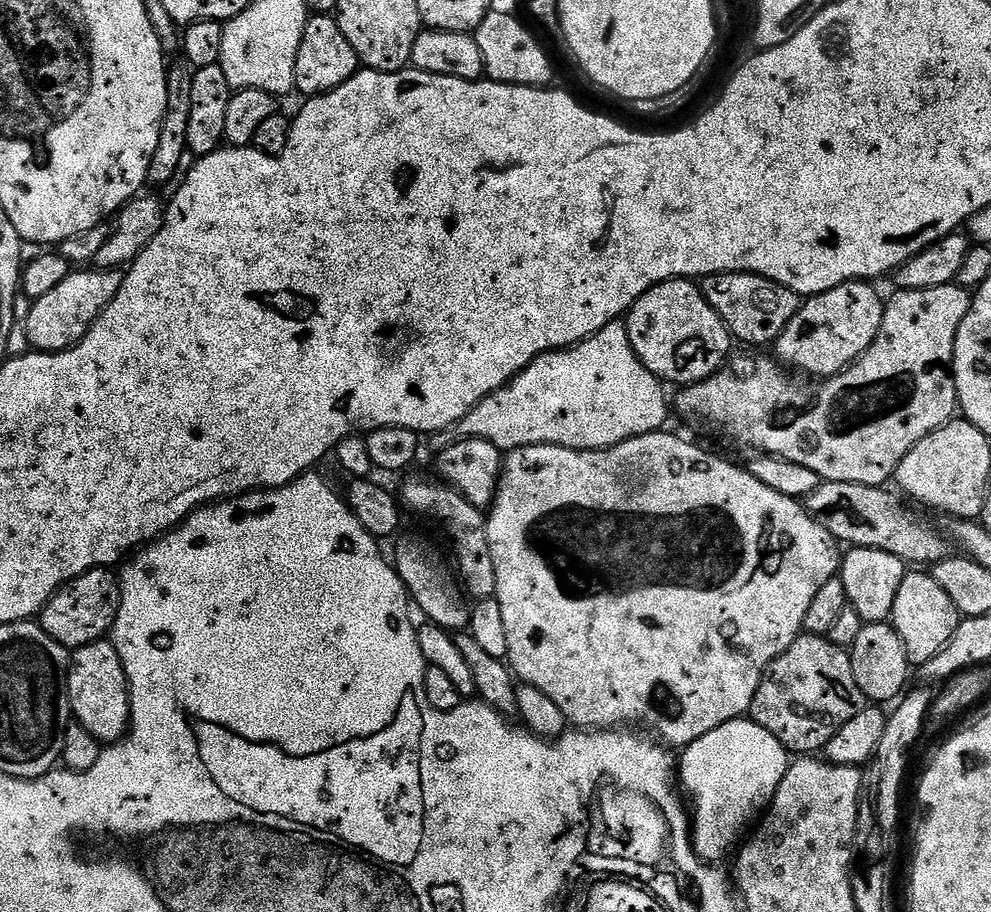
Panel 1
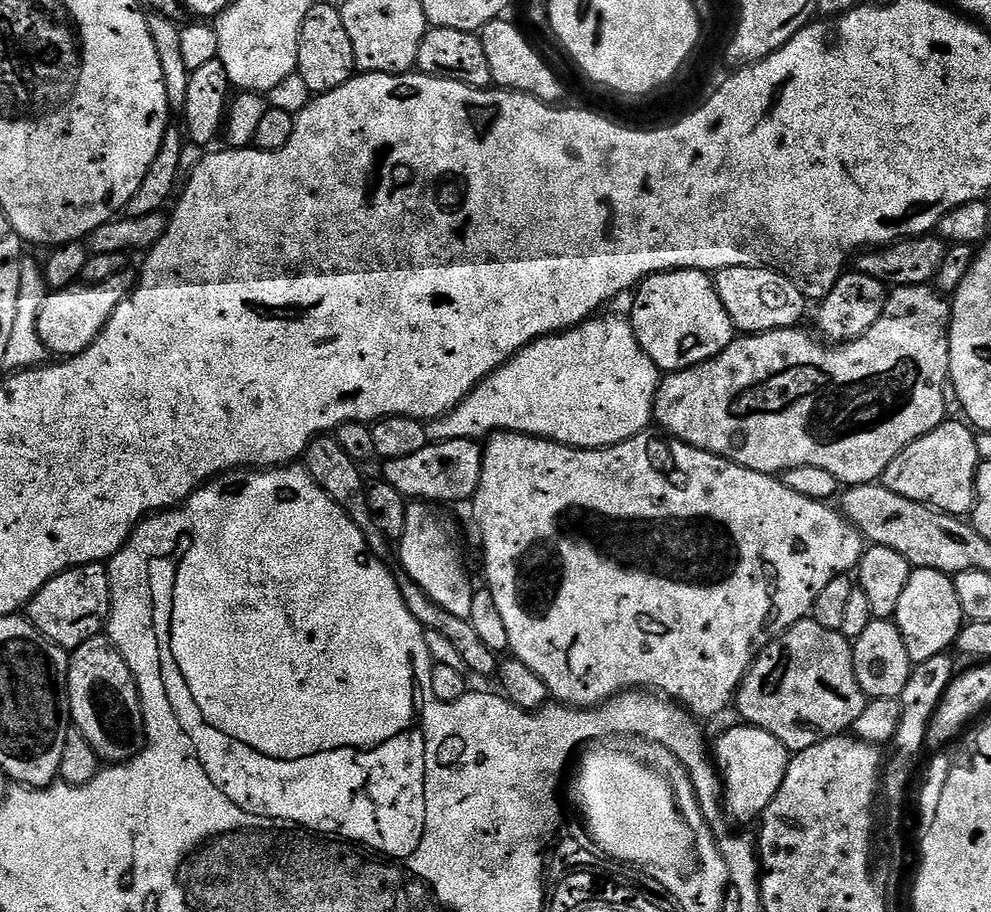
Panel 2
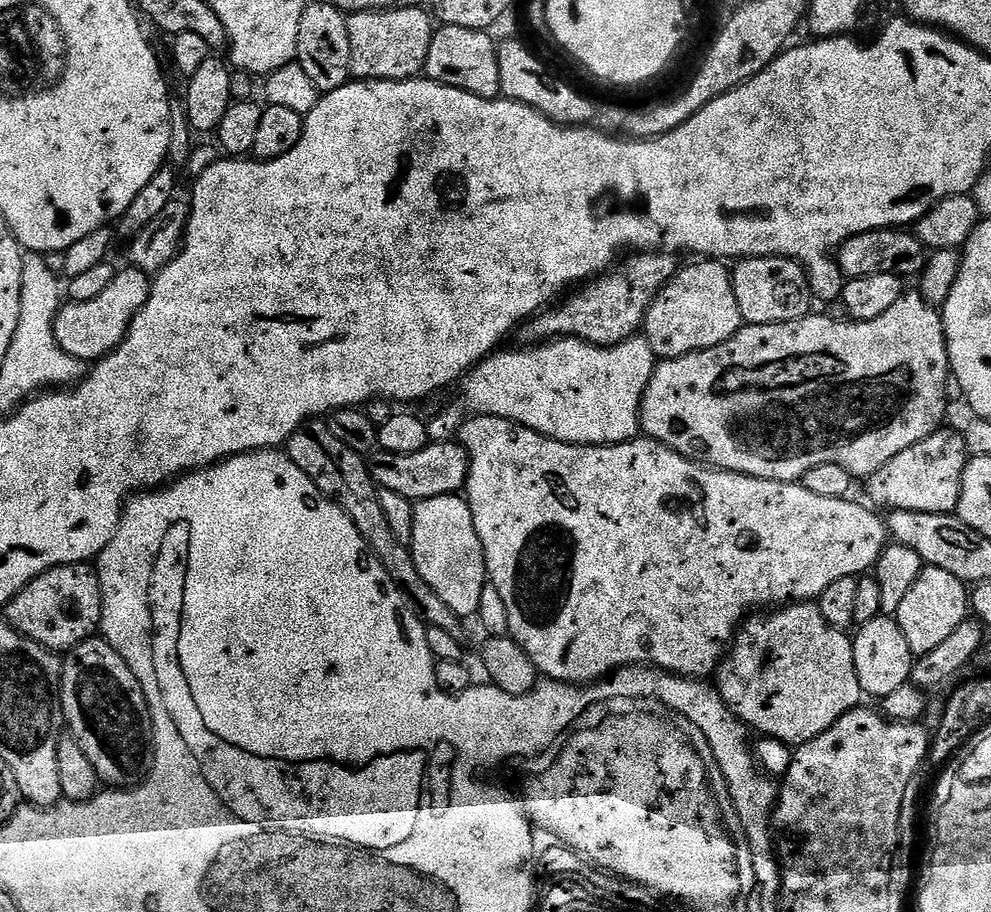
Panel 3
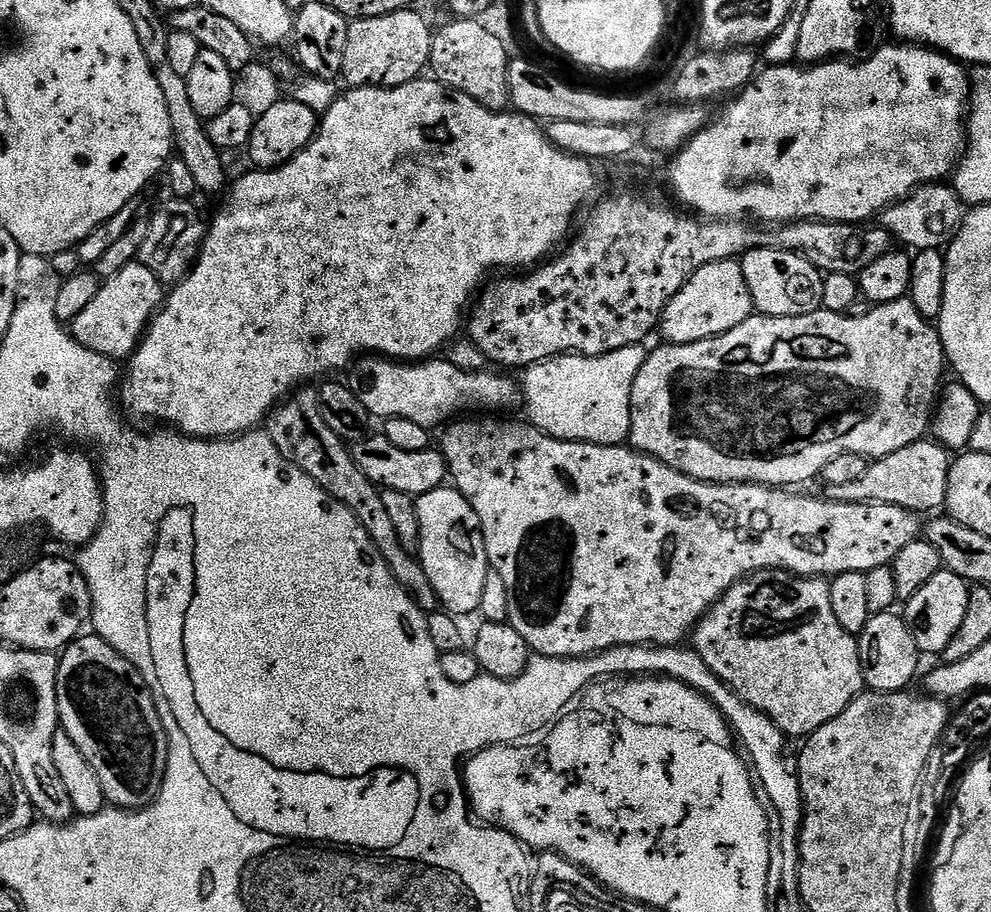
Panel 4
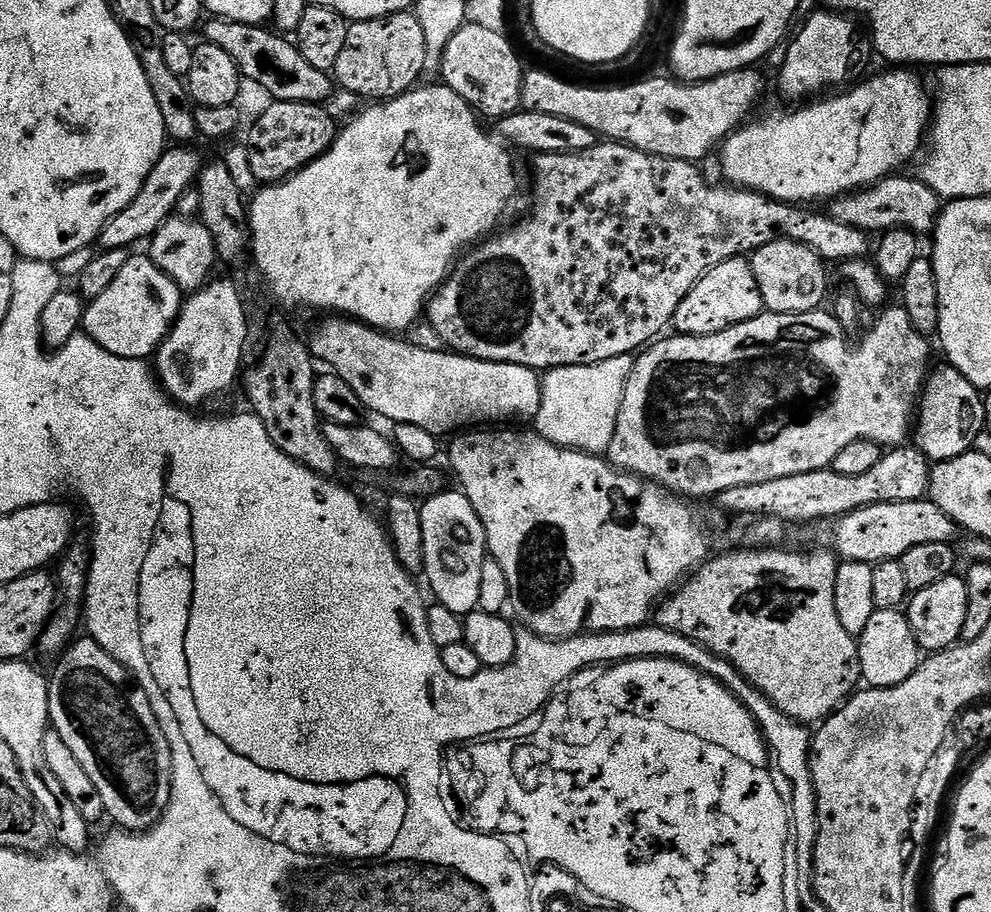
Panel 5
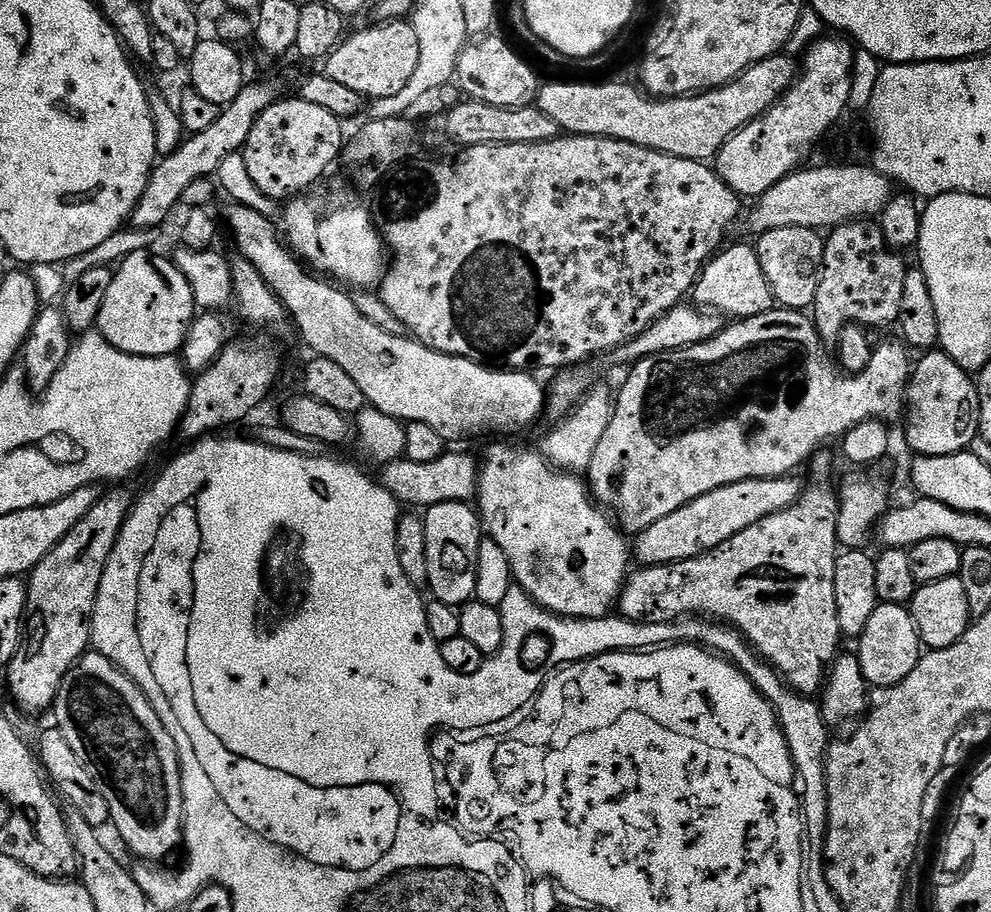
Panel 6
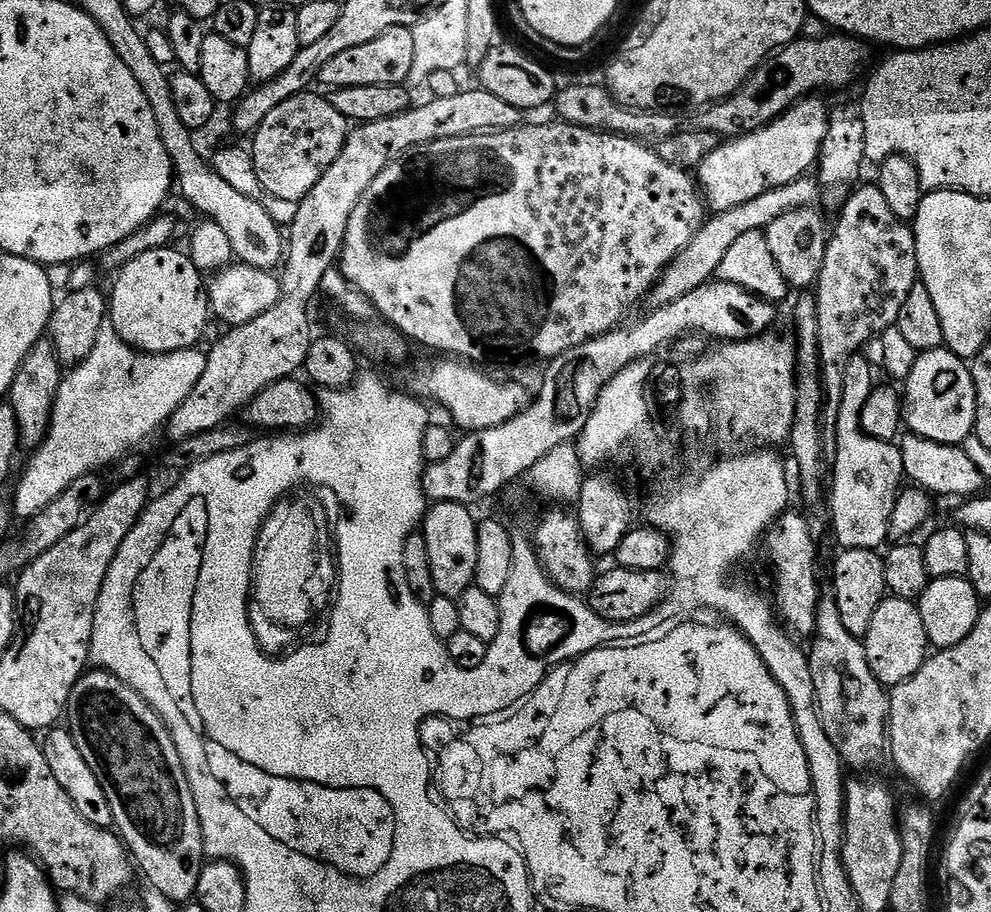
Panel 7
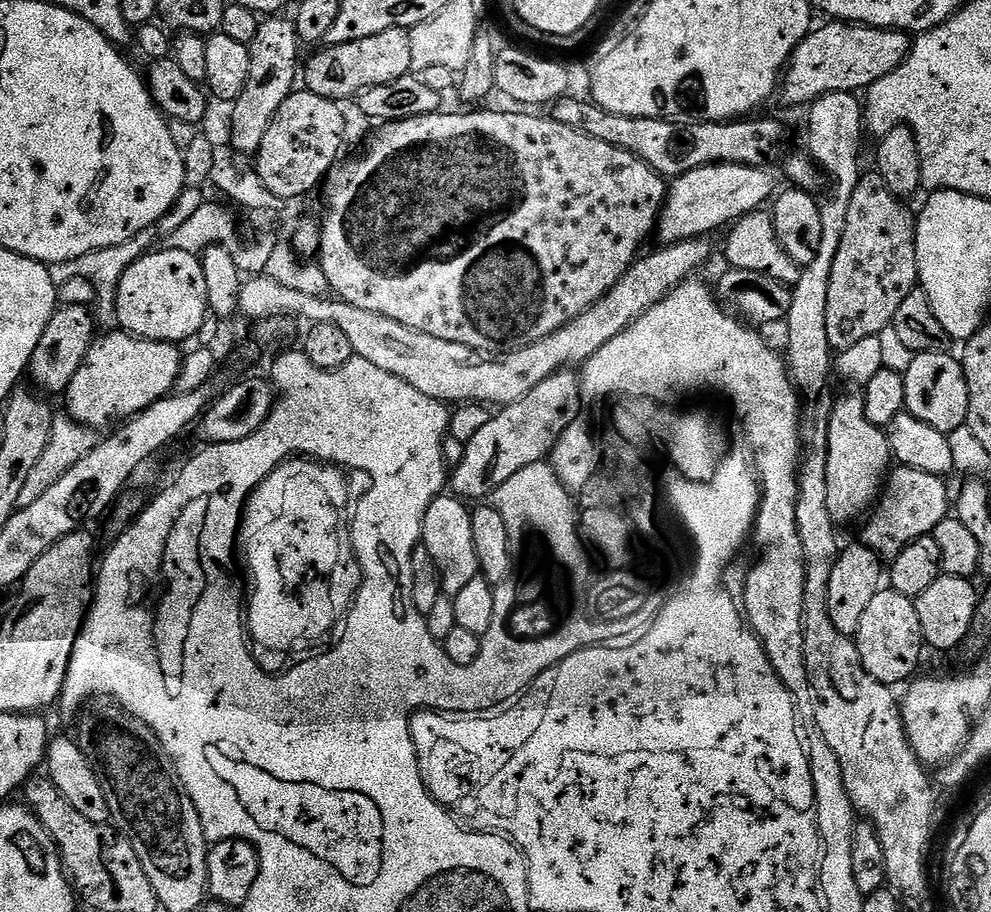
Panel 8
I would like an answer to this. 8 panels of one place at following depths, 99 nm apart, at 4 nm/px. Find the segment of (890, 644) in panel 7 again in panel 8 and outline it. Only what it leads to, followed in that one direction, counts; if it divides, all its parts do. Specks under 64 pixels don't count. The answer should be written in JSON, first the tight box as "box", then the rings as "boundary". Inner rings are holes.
{"box":[854,590,926,686],"boundary":[[[882,590],[874,594],[854,639],[858,654],[862,658],[862,666],[866,666],[868,673],[878,682],[897,686],[896,684],[903,685],[911,681],[917,675],[920,651],[925,651],[926,648],[922,626],[918,622],[915,599],[891,590]]]}

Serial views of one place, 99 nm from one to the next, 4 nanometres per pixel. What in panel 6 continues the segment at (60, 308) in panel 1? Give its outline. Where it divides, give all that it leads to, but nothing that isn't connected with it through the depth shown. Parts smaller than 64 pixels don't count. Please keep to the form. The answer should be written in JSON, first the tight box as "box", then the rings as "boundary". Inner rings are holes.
{"box":[95,251,198,356],"boundary":[[[155,251],[135,252],[120,261],[112,273],[110,290],[106,290],[106,298],[102,302],[102,310],[98,310],[95,331],[106,338],[110,346],[118,351],[135,356],[176,356],[181,351],[192,328],[192,321],[198,315],[194,290],[190,290],[190,282],[186,282],[186,274],[178,270],[175,259],[155,256]]]}

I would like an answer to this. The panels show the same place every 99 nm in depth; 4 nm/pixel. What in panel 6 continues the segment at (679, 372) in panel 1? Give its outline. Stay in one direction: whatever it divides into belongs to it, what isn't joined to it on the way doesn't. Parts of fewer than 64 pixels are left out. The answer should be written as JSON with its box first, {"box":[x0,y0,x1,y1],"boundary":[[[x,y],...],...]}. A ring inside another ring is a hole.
{"box":[690,243,777,318],"boundary":[[[751,243],[730,244],[715,253],[704,265],[699,278],[696,279],[696,286],[690,293],[691,299],[705,310],[733,312],[733,317],[736,318],[771,312],[777,307],[777,303],[770,290],[770,282],[766,282],[766,274],[762,274],[762,262],[758,262],[755,247]]]}

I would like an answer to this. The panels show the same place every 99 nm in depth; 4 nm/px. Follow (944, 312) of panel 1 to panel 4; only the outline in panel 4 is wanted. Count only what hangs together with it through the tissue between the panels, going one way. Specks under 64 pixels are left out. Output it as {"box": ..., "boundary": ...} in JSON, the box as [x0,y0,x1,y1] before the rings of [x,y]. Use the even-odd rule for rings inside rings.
{"box":[628,298,946,486],"boundary":[[[911,298],[895,300],[889,304],[877,304],[868,311],[872,312],[866,313],[865,316],[856,316],[857,314],[821,310],[798,318],[753,314],[746,322],[734,326],[734,330],[709,340],[699,340],[689,344],[664,342],[661,343],[661,348],[653,347],[642,370],[638,370],[638,378],[634,378],[634,386],[630,394],[628,440],[631,447],[635,451],[644,452],[647,456],[661,460],[675,472],[681,472],[707,484],[796,486],[792,484],[804,484],[815,476],[817,479],[823,473],[826,462],[834,462],[838,454],[858,454],[869,461],[880,460],[886,454],[894,454],[894,450],[902,450],[902,446],[910,446],[914,442],[925,439],[933,423],[938,393],[942,388],[940,379],[944,376],[944,368],[946,372],[946,357],[937,325],[922,318],[922,314],[918,314],[918,306],[914,306]]]}

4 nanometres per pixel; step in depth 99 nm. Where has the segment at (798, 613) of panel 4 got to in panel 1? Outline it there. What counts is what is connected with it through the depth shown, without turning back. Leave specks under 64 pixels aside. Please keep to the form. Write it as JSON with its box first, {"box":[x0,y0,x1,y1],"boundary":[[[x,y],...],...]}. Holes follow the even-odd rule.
{"box":[750,634,865,754],"boundary":[[[801,634],[765,672],[750,718],[762,730],[770,730],[789,753],[816,754],[865,707],[862,690],[854,682],[851,655],[823,636]]]}

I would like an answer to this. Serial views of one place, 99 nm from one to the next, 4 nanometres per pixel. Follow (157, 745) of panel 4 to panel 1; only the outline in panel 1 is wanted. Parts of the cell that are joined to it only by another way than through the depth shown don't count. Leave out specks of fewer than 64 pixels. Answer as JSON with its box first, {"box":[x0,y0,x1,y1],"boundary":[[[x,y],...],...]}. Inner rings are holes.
{"box":[68,639,132,745],"boundary":[[[107,639],[95,640],[92,644],[77,648],[71,653],[68,665],[68,701],[72,707],[75,723],[90,730],[94,738],[98,738],[105,745],[123,741],[132,718],[132,695],[128,693],[128,679],[118,650]]]}

